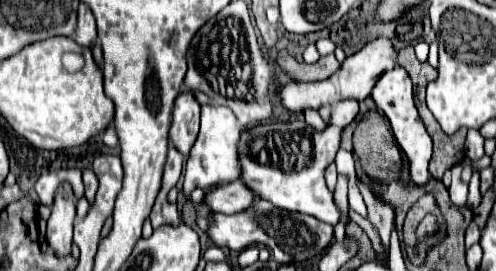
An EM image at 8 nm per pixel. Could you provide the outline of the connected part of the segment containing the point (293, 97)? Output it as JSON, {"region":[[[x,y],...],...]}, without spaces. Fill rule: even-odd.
{"region":[[[378,37],[370,43],[366,43],[358,53],[350,55],[330,79],[316,81],[316,83],[288,83],[288,85],[280,87],[280,101],[288,111],[300,111],[300,109],[304,111],[306,107],[318,109],[324,103],[338,103],[340,99],[348,99],[348,97],[362,101],[372,93],[380,75],[394,67],[396,67],[396,49],[394,49],[392,41],[386,37]]]}

